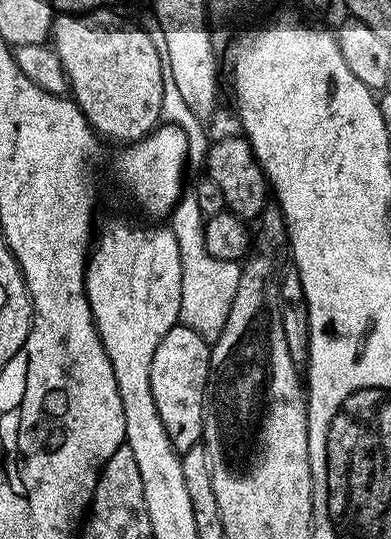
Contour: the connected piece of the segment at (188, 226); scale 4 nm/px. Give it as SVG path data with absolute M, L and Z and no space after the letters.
M188 190L172 207L170 227L178 242L178 254L182 258L182 306L179 323L194 329L205 340L214 342L222 334L226 320L232 310L235 295L238 294L241 265L234 260L214 258L206 250L204 221L206 217L198 210L195 191Z

